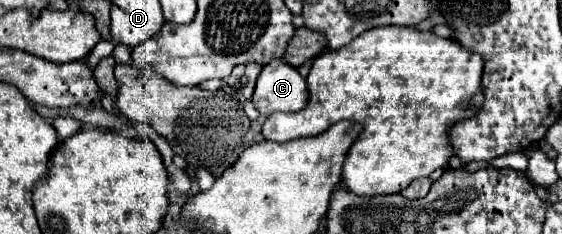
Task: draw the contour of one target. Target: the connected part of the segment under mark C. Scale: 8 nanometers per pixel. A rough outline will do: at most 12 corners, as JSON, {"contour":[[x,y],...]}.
{"contour":[[285,60],[263,66],[251,102],[257,112],[297,112],[307,82]]}

